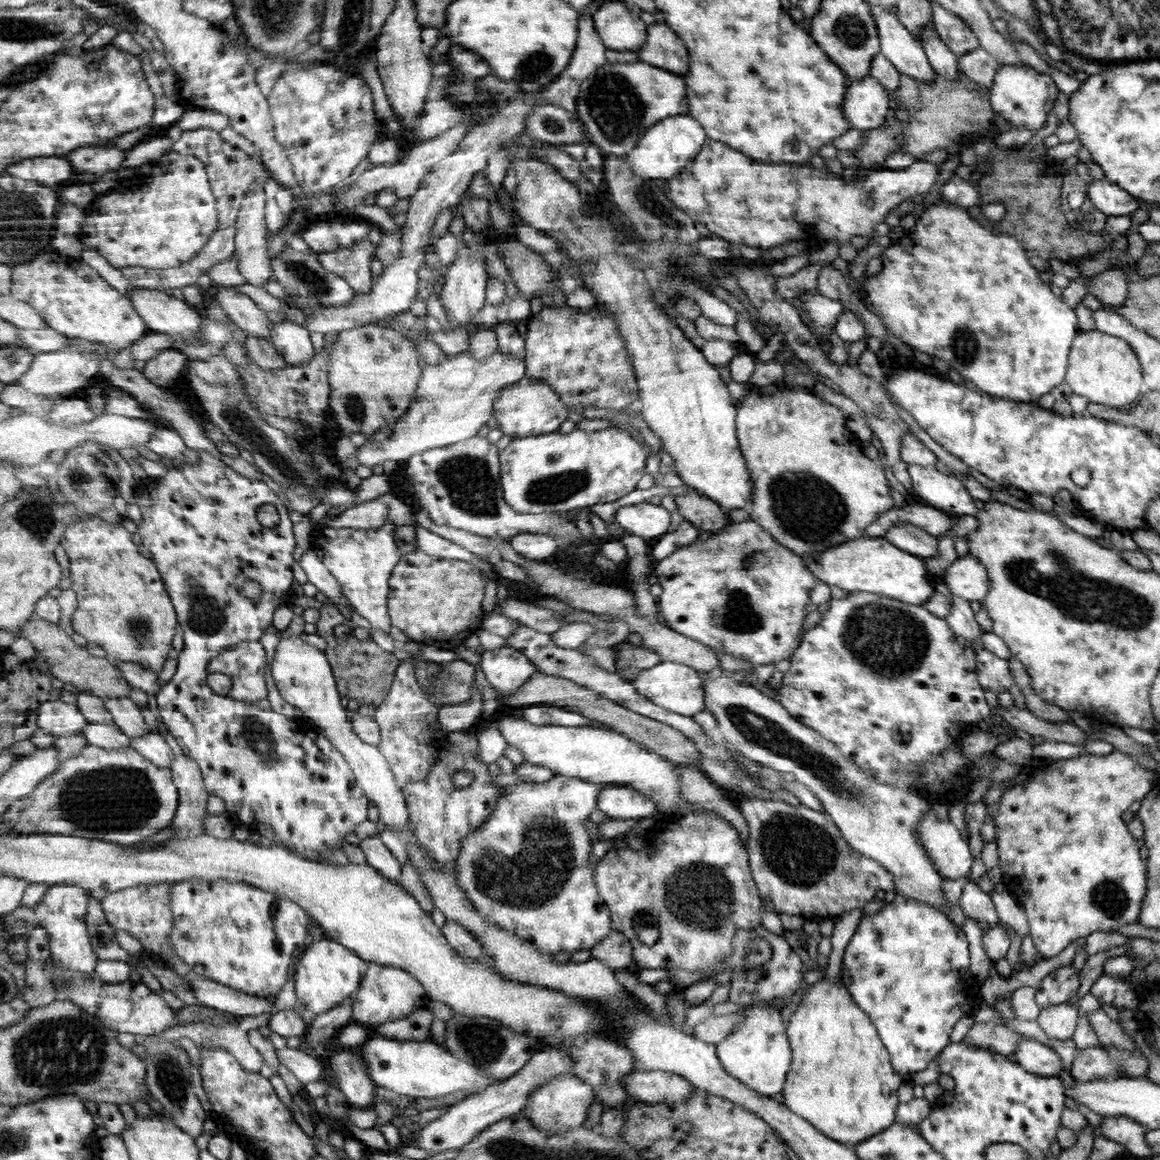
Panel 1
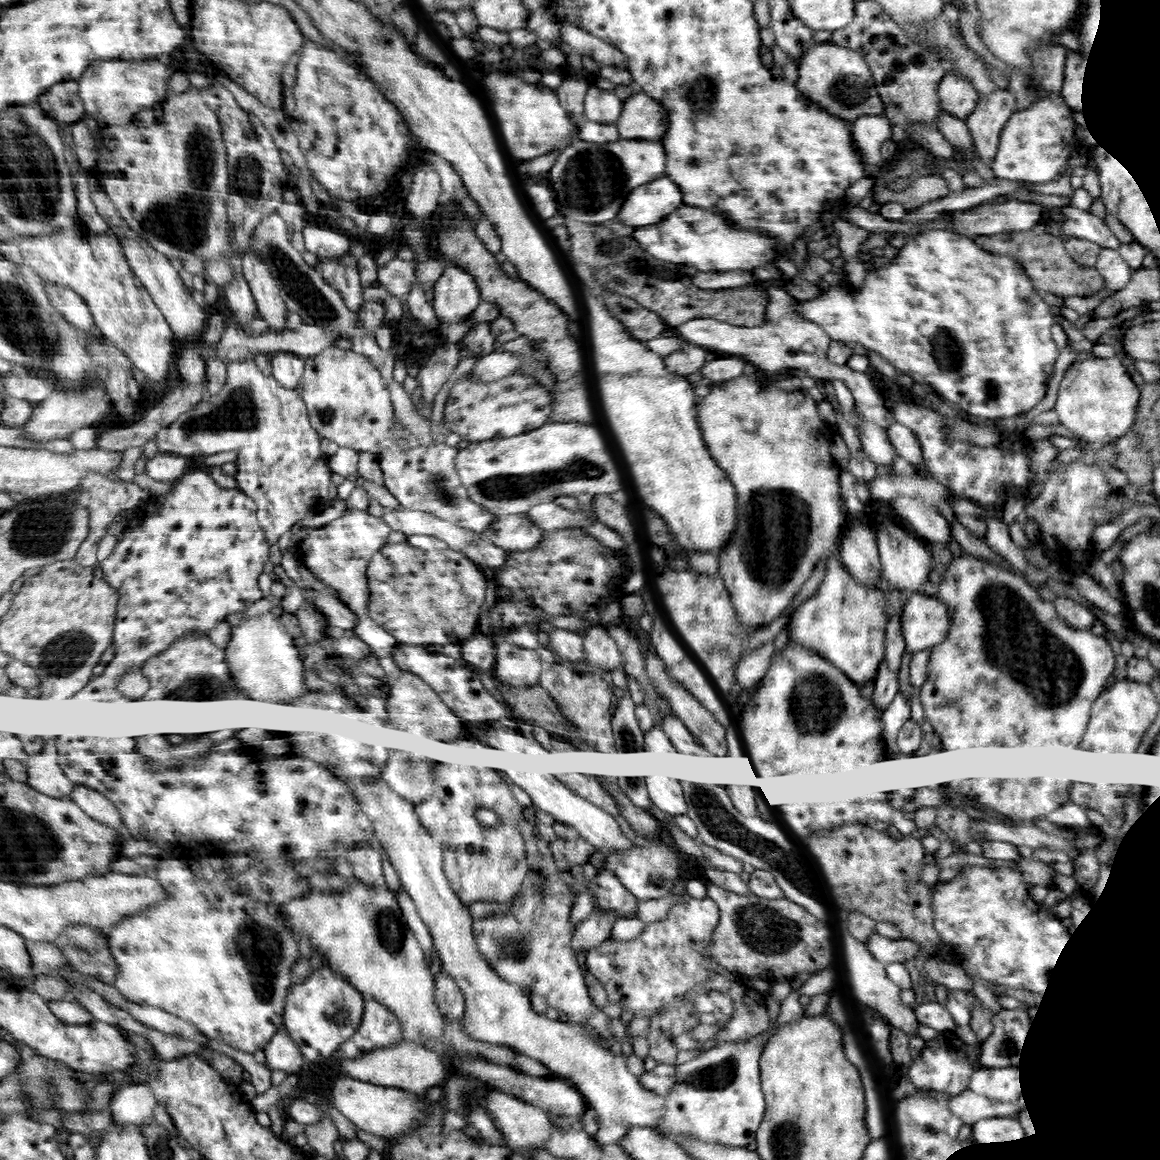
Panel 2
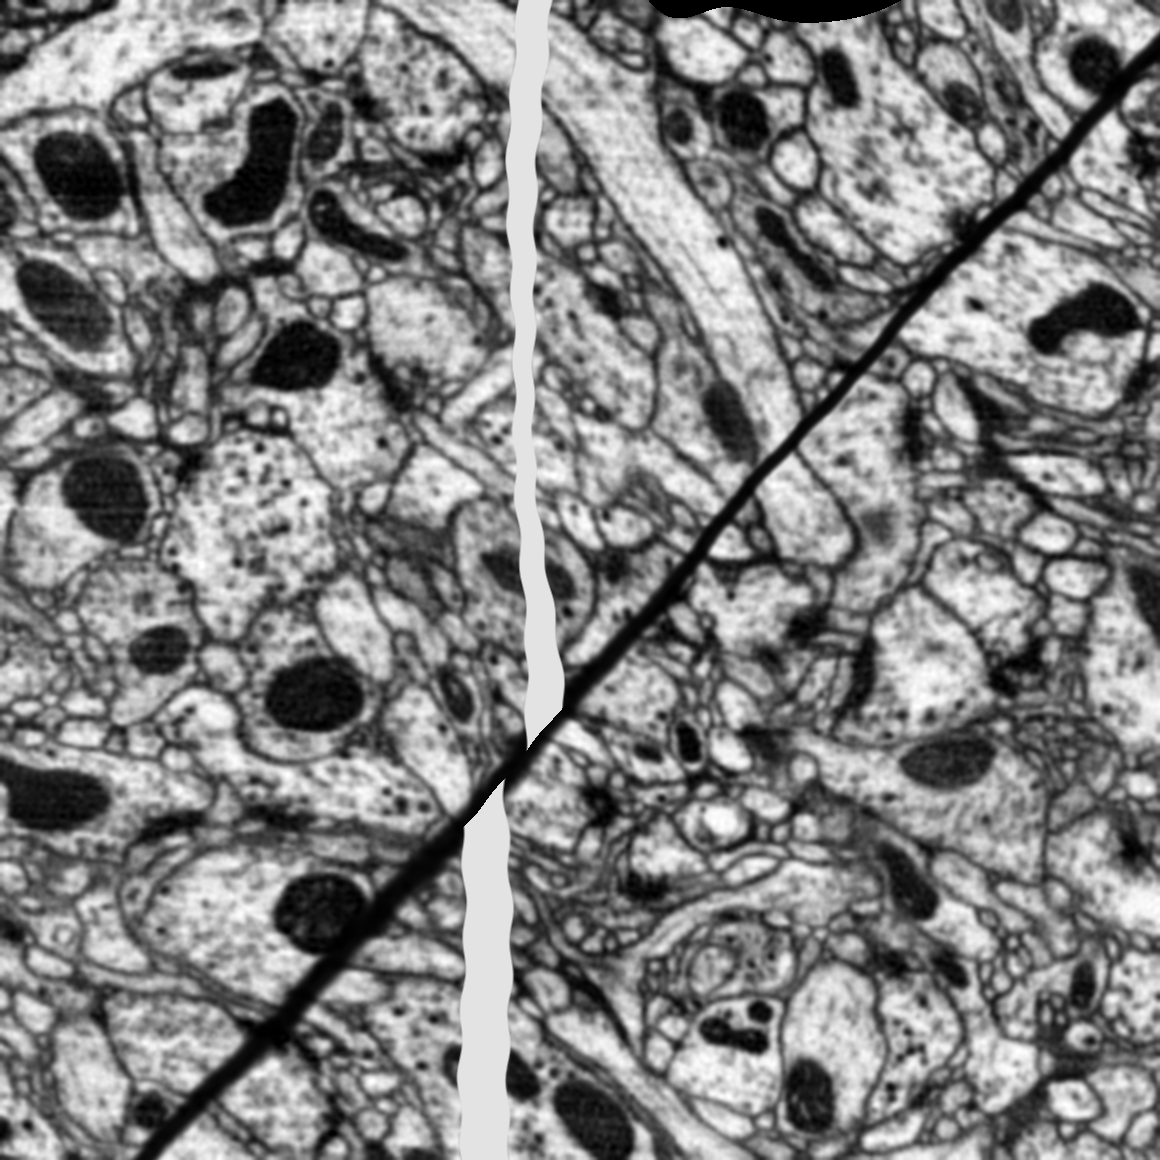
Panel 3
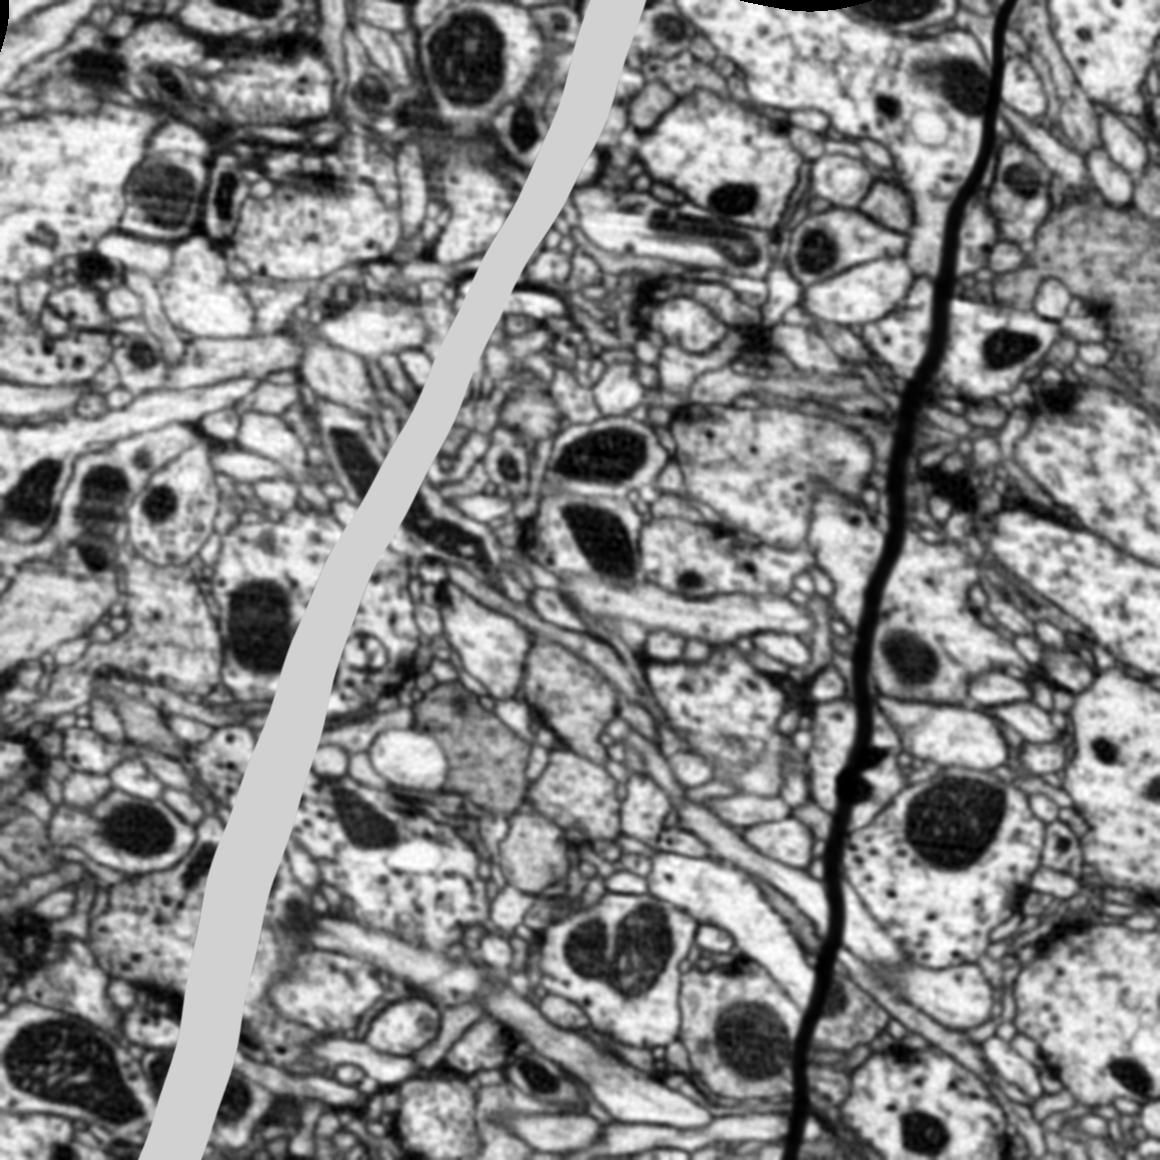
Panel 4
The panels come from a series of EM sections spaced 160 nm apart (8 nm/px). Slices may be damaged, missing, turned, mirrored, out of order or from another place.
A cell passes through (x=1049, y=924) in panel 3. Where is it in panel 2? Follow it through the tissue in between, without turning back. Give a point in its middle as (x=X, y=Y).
(x=886, y=951)

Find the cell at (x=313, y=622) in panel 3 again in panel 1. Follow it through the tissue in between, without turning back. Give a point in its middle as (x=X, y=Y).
(x=246, y=665)

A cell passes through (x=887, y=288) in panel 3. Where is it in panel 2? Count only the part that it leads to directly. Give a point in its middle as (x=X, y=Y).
(x=715, y=281)

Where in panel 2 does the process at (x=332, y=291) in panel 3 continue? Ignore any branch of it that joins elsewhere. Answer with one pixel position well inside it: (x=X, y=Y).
(x=270, y=303)

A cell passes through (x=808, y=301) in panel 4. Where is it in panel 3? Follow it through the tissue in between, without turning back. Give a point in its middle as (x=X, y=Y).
(x=795, y=162)

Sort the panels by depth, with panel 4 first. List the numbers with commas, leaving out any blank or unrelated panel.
4, 1, 2, 3

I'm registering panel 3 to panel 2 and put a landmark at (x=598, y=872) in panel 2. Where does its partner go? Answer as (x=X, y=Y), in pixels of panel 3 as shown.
(x=647, y=826)

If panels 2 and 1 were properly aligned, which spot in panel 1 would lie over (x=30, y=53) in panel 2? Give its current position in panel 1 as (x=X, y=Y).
(x=20, y=134)

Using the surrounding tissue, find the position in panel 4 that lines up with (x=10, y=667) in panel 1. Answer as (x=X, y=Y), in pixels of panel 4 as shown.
(x=36, y=686)

